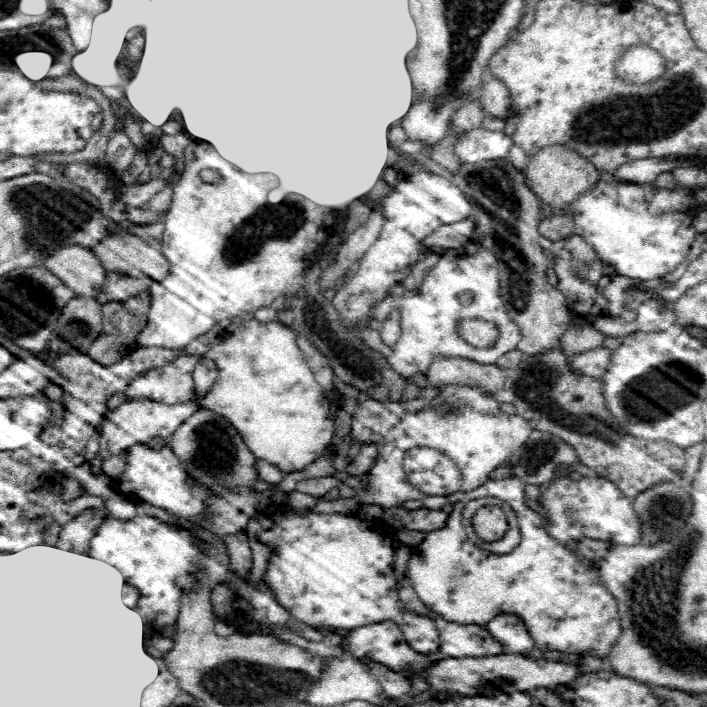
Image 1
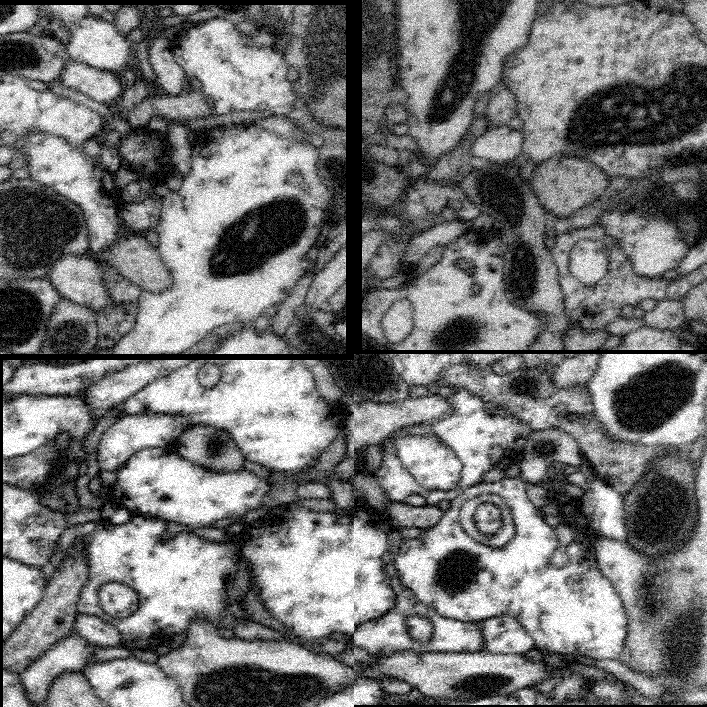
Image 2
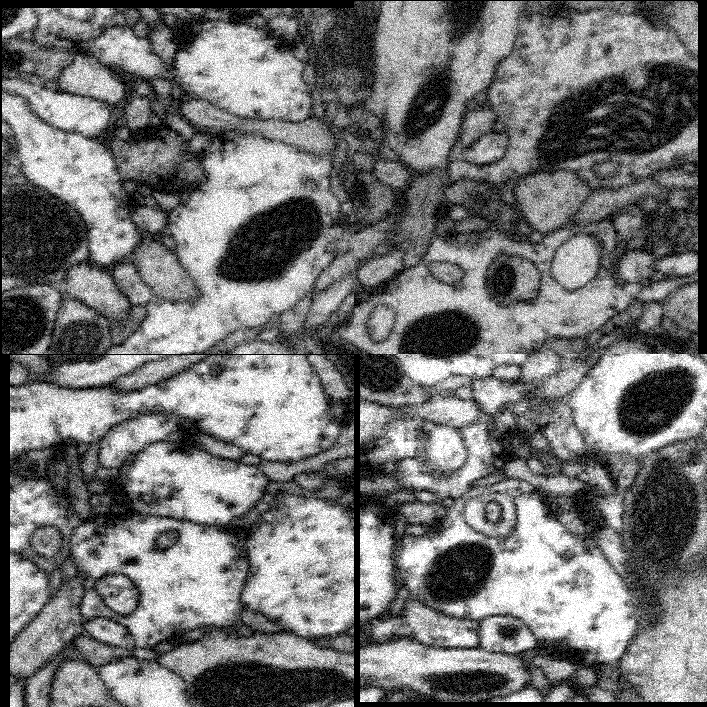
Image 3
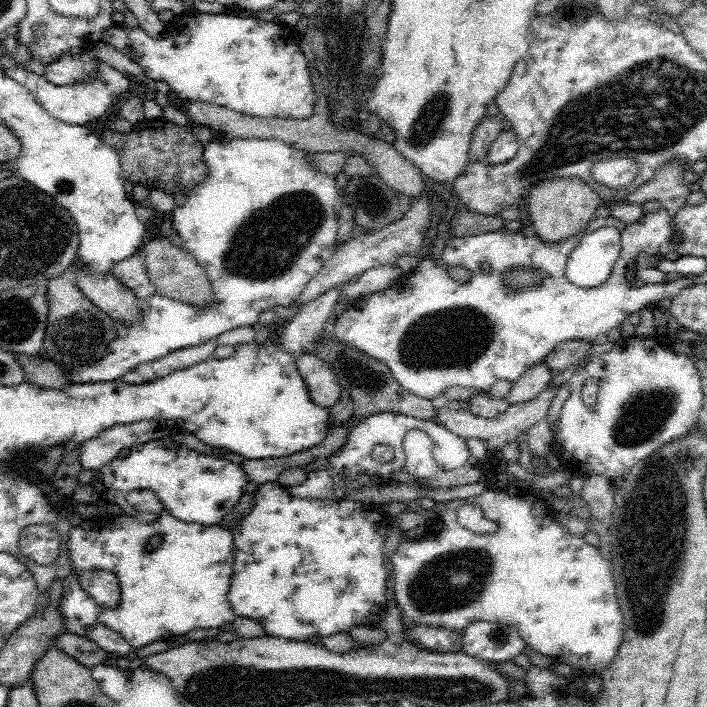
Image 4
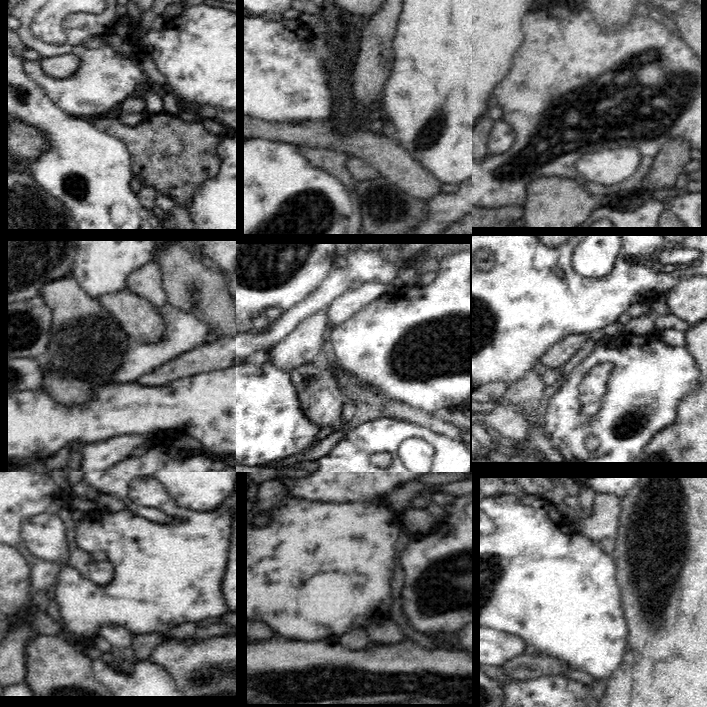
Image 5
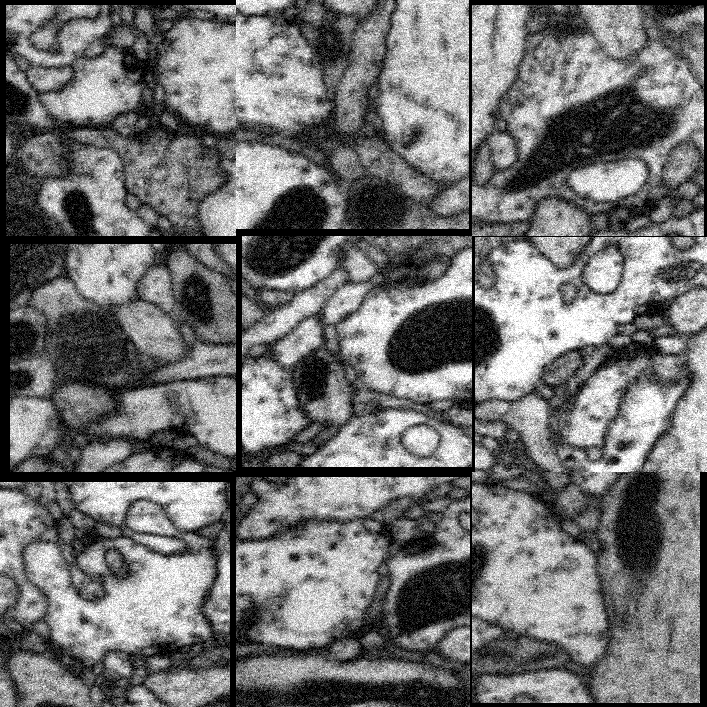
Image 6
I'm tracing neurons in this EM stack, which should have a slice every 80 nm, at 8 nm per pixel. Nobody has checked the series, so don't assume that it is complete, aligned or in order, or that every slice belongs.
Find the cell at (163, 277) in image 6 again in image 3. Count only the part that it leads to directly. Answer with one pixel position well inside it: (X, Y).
(126, 275)

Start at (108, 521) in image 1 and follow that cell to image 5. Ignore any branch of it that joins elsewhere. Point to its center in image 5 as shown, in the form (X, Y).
(162, 576)

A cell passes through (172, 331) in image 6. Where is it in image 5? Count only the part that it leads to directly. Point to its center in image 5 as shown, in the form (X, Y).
(139, 318)

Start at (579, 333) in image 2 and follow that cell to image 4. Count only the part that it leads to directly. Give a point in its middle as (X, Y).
(567, 354)

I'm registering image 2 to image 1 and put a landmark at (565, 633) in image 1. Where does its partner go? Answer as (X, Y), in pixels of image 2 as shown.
(564, 630)

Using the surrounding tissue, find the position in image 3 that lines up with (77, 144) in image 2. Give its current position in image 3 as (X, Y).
(87, 146)

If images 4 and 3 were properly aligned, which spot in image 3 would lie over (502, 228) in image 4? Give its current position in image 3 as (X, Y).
(492, 228)

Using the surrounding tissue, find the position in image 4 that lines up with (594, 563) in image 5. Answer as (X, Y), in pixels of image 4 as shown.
(586, 557)

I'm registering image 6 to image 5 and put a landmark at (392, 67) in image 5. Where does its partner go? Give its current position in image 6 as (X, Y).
(381, 62)

